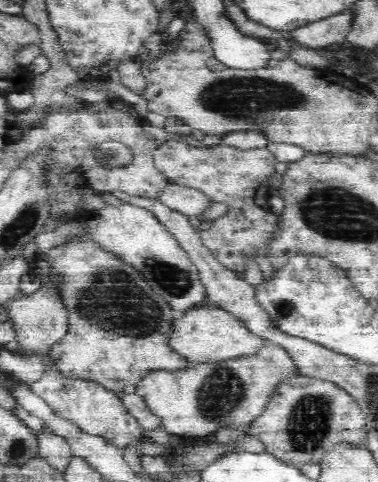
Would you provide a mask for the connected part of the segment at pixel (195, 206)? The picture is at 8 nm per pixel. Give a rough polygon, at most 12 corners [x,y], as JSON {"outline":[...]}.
{"outline":[[171,184],[158,198],[198,217],[215,202],[209,193]]}

